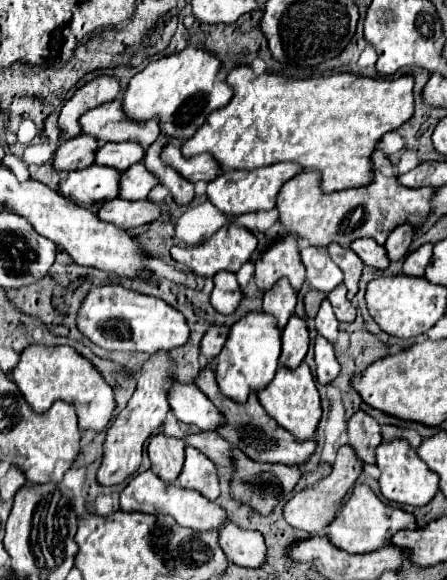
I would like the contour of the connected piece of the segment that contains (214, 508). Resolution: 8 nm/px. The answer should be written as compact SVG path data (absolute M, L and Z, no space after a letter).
M151 470L135 476L129 482L129 486L121 492L121 510L123 512L145 512L145 514L169 514L177 520L177 524L181 524L185 528L191 528L191 530L223 528L229 522L225 510L219 504L207 500L197 490L187 490L187 488L177 486L177 484L163 482Z

